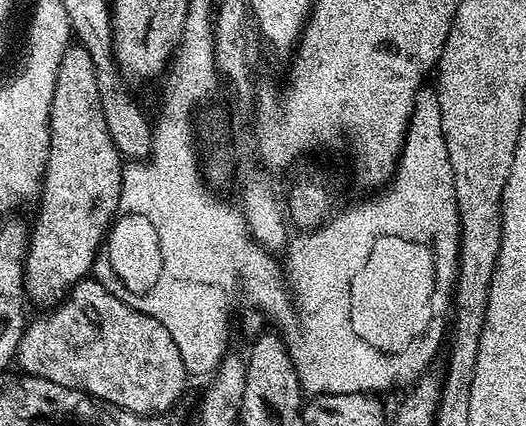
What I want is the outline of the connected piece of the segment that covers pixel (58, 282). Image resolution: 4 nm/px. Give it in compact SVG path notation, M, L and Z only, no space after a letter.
M80 45L70 46L66 51L63 61L59 65L57 74L57 88L51 101L51 113L49 114L49 159L45 162L45 177L39 192L41 208L37 211L37 224L31 227L31 234L27 239L27 252L25 254L25 294L30 304L38 303L41 309L49 309L61 302L69 294L69 288L80 283L92 272L93 265L97 259L97 253L101 250L106 239L106 234L117 213L119 205L121 172L123 168L123 156L117 150L115 141L111 141L111 133L107 129L107 121L103 117L103 105L99 97L99 85L97 84L97 66L93 64L91 53Z

